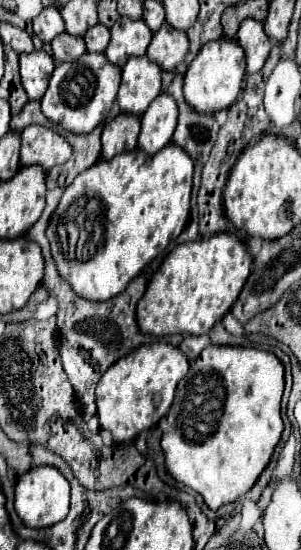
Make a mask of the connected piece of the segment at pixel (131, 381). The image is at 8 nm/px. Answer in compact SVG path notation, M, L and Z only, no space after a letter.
M169 343L143 345L129 353L129 357L117 361L117 365L111 365L97 383L97 417L101 429L109 431L115 443L123 443L133 441L141 431L157 425L159 419L167 415L175 397L175 387L187 371L189 361L185 353Z

